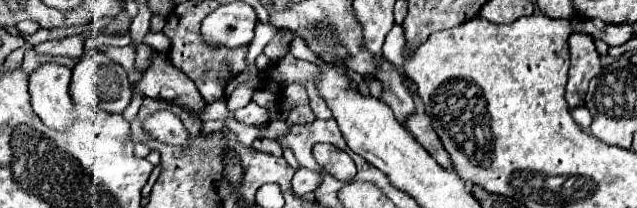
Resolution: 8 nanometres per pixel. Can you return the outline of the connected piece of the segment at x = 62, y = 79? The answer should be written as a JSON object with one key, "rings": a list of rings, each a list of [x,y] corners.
{"rings":[[[46,63],[30,75],[32,109],[46,127],[66,131],[76,121],[76,105],[70,97],[72,71],[64,65]]]}

